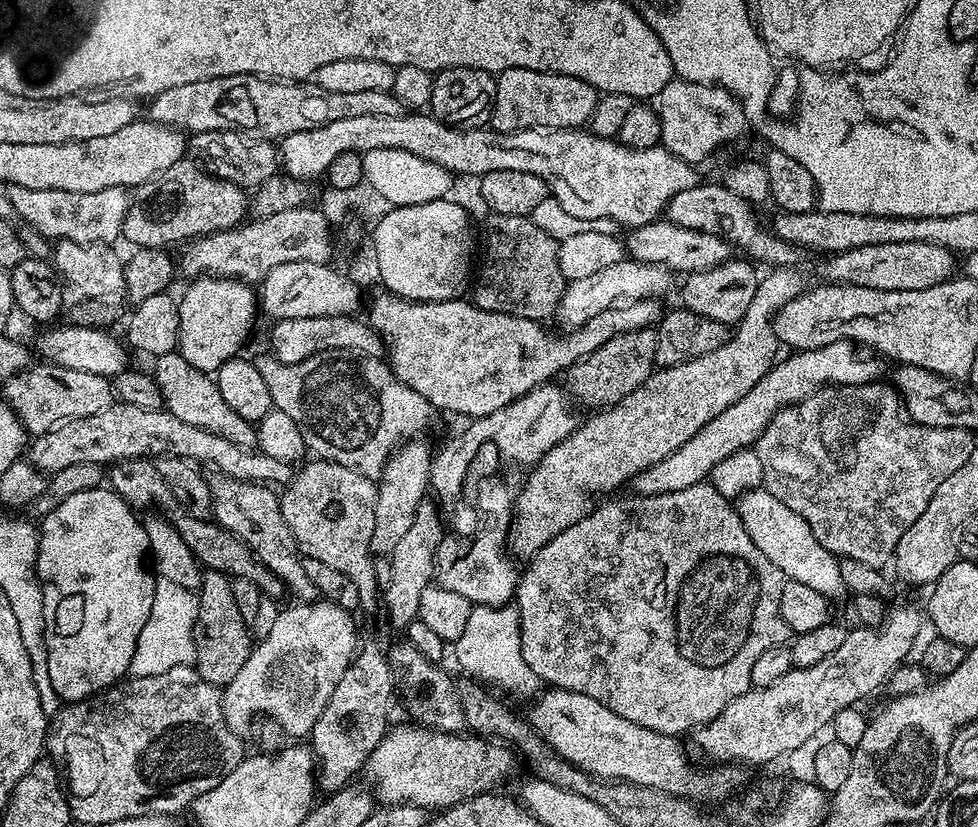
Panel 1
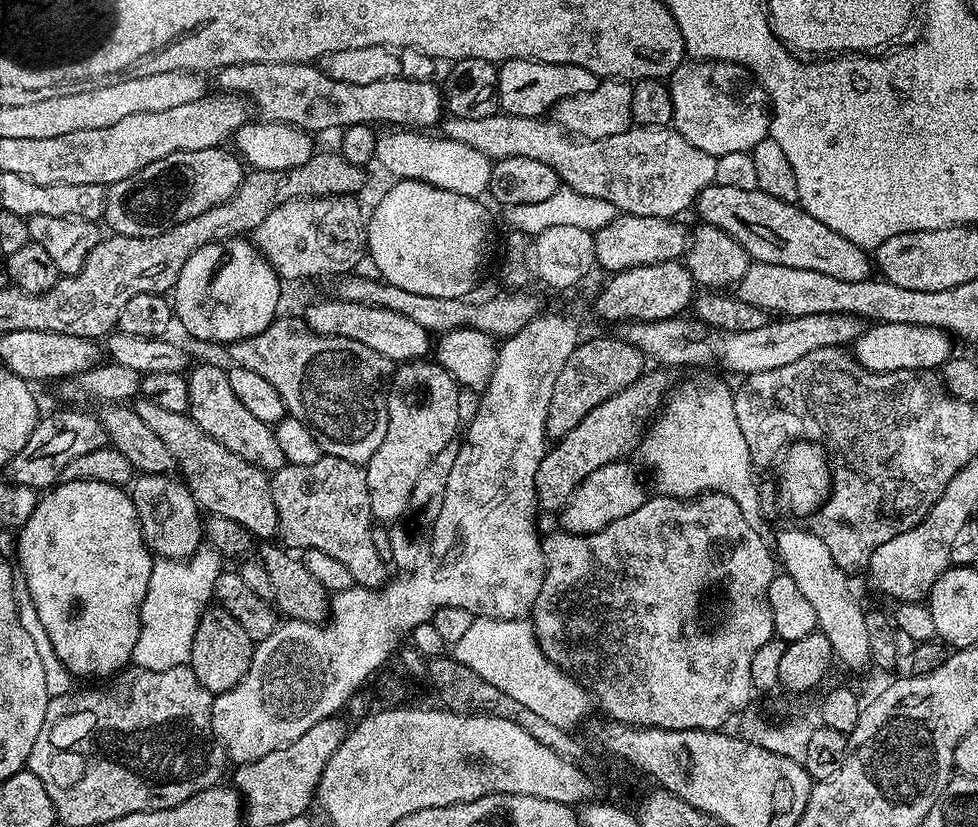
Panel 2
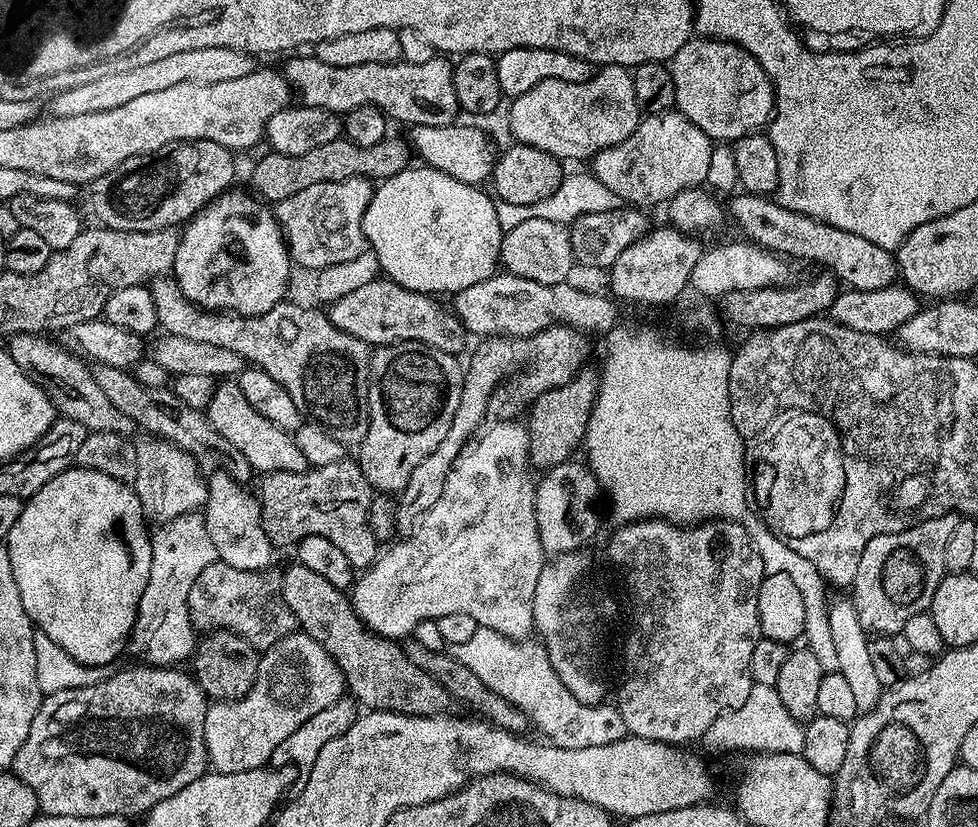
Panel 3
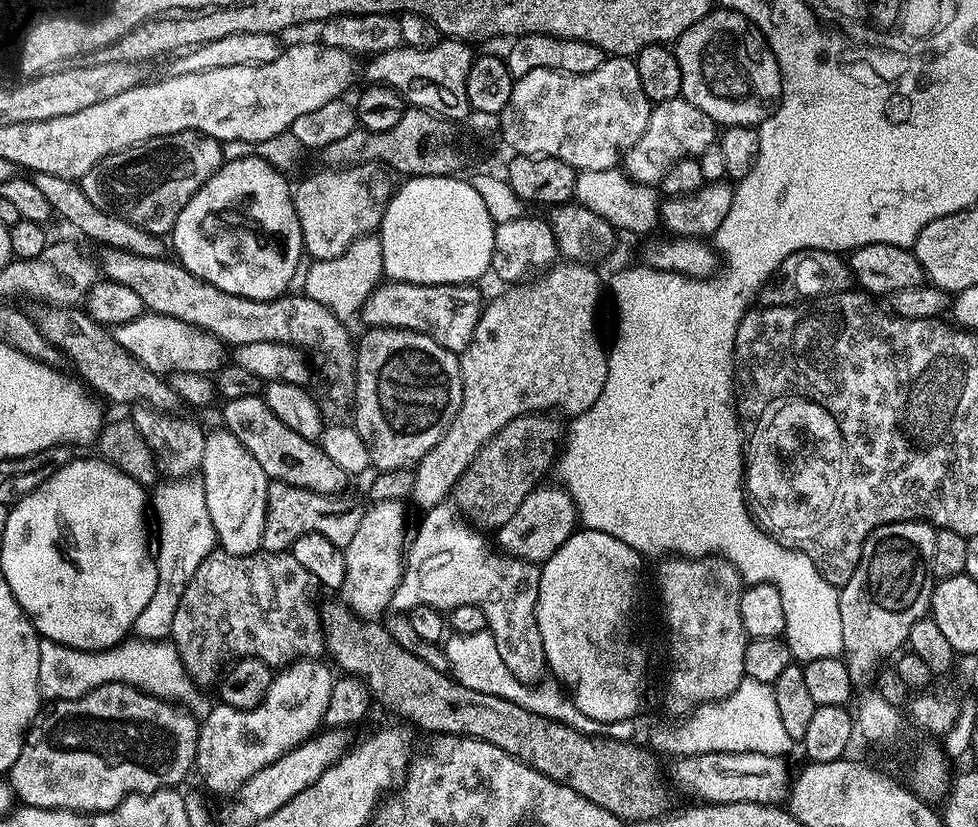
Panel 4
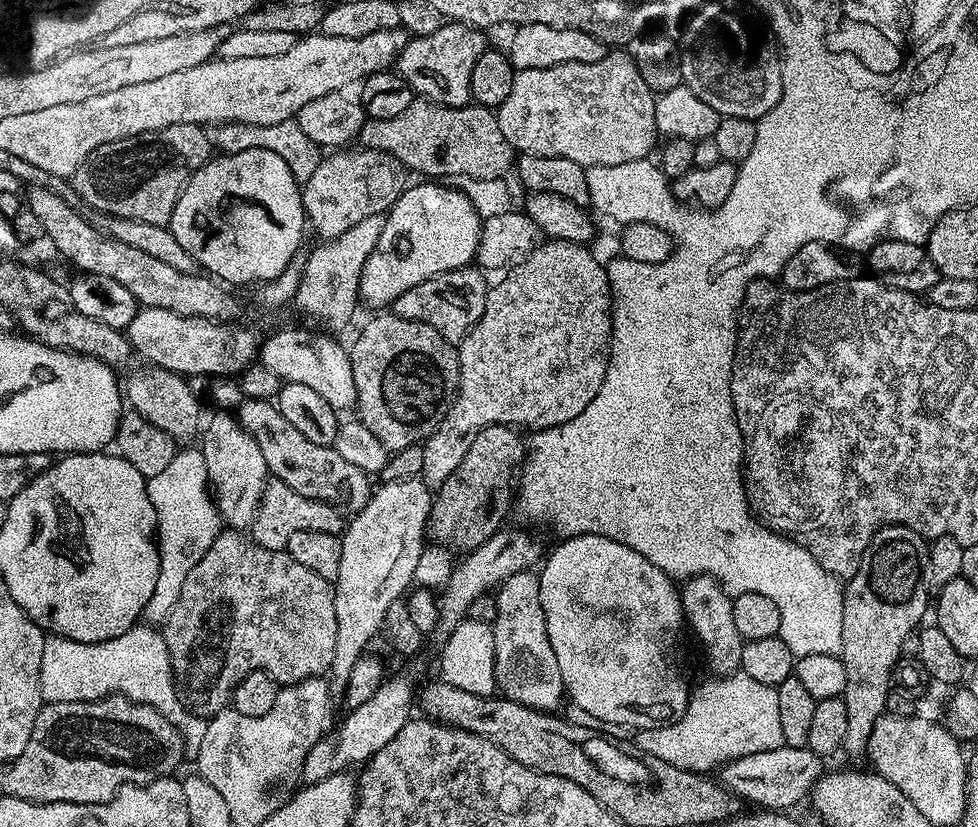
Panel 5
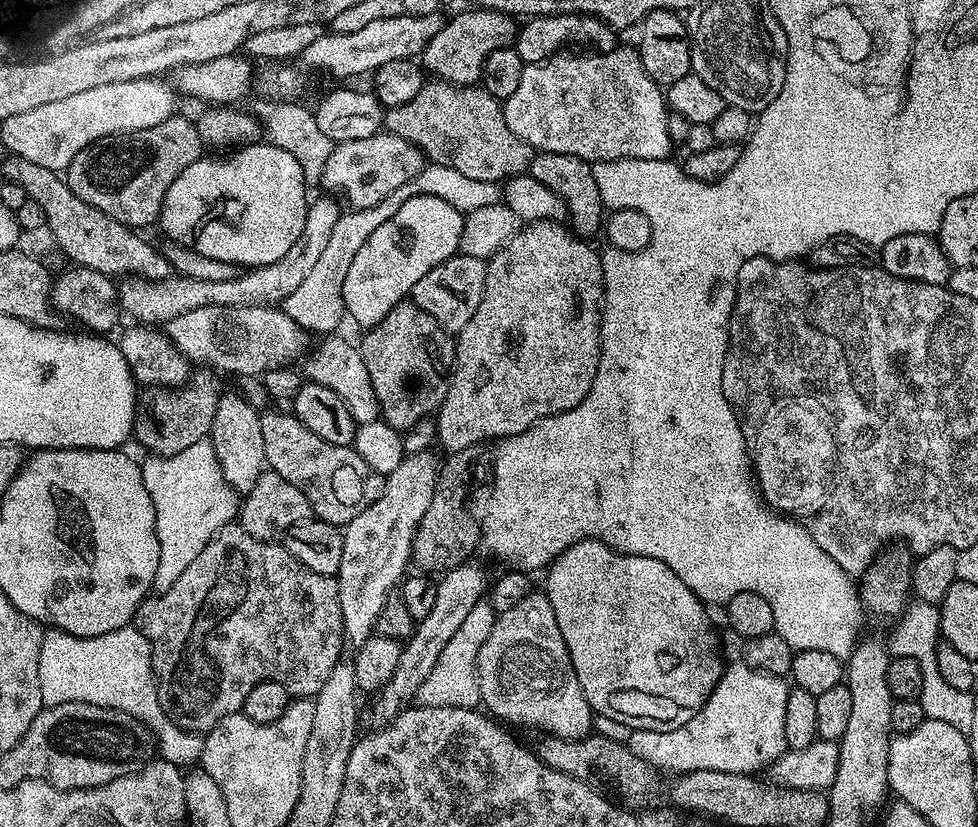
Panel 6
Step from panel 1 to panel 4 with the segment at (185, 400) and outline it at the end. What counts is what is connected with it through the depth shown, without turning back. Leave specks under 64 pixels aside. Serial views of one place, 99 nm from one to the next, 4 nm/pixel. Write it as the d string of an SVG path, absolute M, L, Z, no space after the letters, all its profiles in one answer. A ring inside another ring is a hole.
M249 394L233 400L225 399L222 405L223 427L234 434L234 438L238 438L238 442L242 442L242 446L246 446L250 454L254 454L258 466L266 470L269 481L281 480L290 486L298 486L311 492L340 494L345 491L344 483L349 483L350 480L348 473L327 457L317 441L302 438L302 434L294 434L294 430L290 430L290 426L281 422L274 415L274 410L266 406L263 395Z

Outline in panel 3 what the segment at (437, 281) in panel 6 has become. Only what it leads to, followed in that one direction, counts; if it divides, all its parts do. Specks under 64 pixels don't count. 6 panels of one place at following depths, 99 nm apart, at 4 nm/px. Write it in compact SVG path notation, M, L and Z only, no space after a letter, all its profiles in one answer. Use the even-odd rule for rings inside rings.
M378 278L374 282L366 282L366 286L353 290L351 294L346 294L346 298L331 301L327 313L330 322L334 322L338 330L354 334L354 338L369 346L418 342L434 346L443 352L460 354L466 339L462 322L447 303L439 304L436 300L439 299L435 295L415 292L390 279Z

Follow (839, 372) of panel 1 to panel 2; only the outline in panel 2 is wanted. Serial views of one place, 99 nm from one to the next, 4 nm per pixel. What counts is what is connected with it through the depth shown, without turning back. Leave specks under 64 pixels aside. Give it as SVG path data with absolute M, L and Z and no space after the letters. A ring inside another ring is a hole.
M873 323L854 341L856 361L871 372L893 372L894 370L914 370L926 372L939 369L946 361L953 359L954 340L942 328L918 326L917 324ZM627 459L615 460L613 464L598 466L594 474L590 474L574 490L574 494L567 504L560 509L559 527L565 532L573 532L585 536L591 532L600 532L610 522L618 522L618 518L626 518L626 514L634 514L638 506L642 506L646 499L644 480L640 477L641 469L628 464Z

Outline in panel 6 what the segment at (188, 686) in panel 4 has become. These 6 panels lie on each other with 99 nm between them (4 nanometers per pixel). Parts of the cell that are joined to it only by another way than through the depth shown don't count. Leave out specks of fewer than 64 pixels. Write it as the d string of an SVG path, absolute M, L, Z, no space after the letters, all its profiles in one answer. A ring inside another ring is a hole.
M129 626L110 630L110 634L102 634L94 638L82 638L59 630L45 631L38 654L38 686L42 686L42 702L45 706L66 702L86 702L125 712L138 718L138 722L142 722L152 731L159 759L170 762L181 770L188 770L200 764L204 736L180 728L162 706L160 687L156 685L156 671L152 668L152 643L144 637L139 627Z

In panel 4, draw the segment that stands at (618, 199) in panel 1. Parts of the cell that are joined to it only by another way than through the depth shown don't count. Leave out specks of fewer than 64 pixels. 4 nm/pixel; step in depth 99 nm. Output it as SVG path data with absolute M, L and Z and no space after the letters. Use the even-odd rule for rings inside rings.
M683 98L662 102L653 107L650 122L646 122L646 130L642 130L642 138L638 138L638 142L634 142L634 146L624 153L622 168L629 180L656 186L676 163L700 157L717 140L718 125L712 121L710 114L702 114L698 106Z

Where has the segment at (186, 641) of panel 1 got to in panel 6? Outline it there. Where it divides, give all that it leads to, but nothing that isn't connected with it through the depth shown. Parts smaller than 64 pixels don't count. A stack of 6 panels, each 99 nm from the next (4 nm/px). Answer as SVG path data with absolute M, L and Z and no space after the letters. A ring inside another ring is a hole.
M211 439L194 442L194 446L186 446L186 450L173 456L149 455L147 459L142 464L142 478L146 482L146 494L150 494L150 502L154 502L158 534L158 570L152 586L161 593L178 582L186 566L202 554L219 528L237 519L238 496L222 474Z

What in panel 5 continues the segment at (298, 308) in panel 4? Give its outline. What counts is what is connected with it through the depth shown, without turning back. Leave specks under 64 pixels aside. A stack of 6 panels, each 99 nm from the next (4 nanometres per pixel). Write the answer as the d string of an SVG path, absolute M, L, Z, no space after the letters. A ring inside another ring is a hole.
M31 185L26 200L28 208L39 217L44 226L45 237L53 246L78 269L90 274L101 274L121 282L132 294L137 303L143 307L164 308L183 316L205 316L207 320L223 320L232 322L237 319L240 304L213 277L198 272L176 270L174 266L143 253L112 236L105 235L90 220L86 220L65 196L49 188Z

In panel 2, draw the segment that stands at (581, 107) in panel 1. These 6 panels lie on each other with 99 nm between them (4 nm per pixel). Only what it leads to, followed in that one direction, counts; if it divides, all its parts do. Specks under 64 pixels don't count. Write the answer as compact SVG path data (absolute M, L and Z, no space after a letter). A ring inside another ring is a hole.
M506 60L499 65L499 69L500 112L509 116L543 117L566 98L590 94L590 90L594 90L594 86L598 86L601 81L601 77L590 74L590 70L582 70L582 66L551 64L537 60Z

